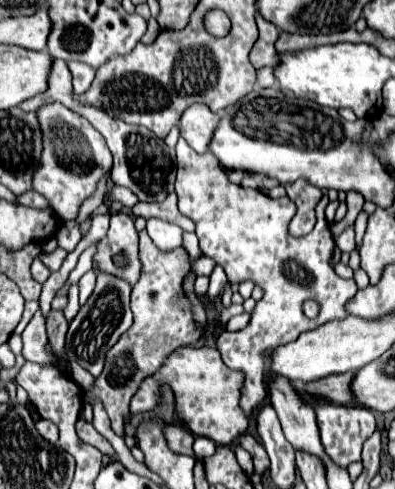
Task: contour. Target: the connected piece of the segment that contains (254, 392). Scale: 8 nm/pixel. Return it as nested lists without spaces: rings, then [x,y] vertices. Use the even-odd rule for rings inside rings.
[[[179,139],[177,143],[177,181],[175,181],[175,191],[179,195],[179,211],[189,217],[195,227],[197,227],[197,237],[199,237],[199,247],[203,251],[203,255],[211,257],[217,265],[221,265],[223,269],[227,267],[227,277],[231,283],[241,283],[241,281],[253,281],[255,285],[259,285],[263,289],[263,297],[261,301],[257,301],[257,307],[251,313],[251,321],[245,329],[231,333],[231,331],[223,331],[217,337],[217,349],[221,353],[221,359],[225,361],[227,367],[241,371],[243,373],[243,391],[241,391],[241,409],[245,411],[247,417],[253,415],[253,411],[267,399],[267,383],[265,383],[265,355],[277,347],[283,345],[287,341],[295,341],[303,331],[309,329],[317,329],[333,319],[345,319],[347,311],[345,311],[345,303],[357,293],[357,285],[355,281],[347,281],[341,279],[333,267],[331,267],[331,255],[335,249],[335,241],[329,229],[329,223],[325,219],[325,207],[329,203],[327,195],[317,203],[315,208],[316,224],[315,229],[305,235],[305,237],[291,237],[287,233],[287,225],[291,221],[291,217],[295,215],[297,207],[289,197],[279,197],[279,199],[271,199],[267,195],[263,195],[259,189],[245,189],[239,187],[235,183],[231,183],[227,179],[225,169],[221,167],[221,163],[217,161],[217,157],[213,157],[211,153],[195,153],[183,139]],[[307,299],[313,299],[319,303],[319,315],[315,319],[309,319],[303,313],[303,303]]]

